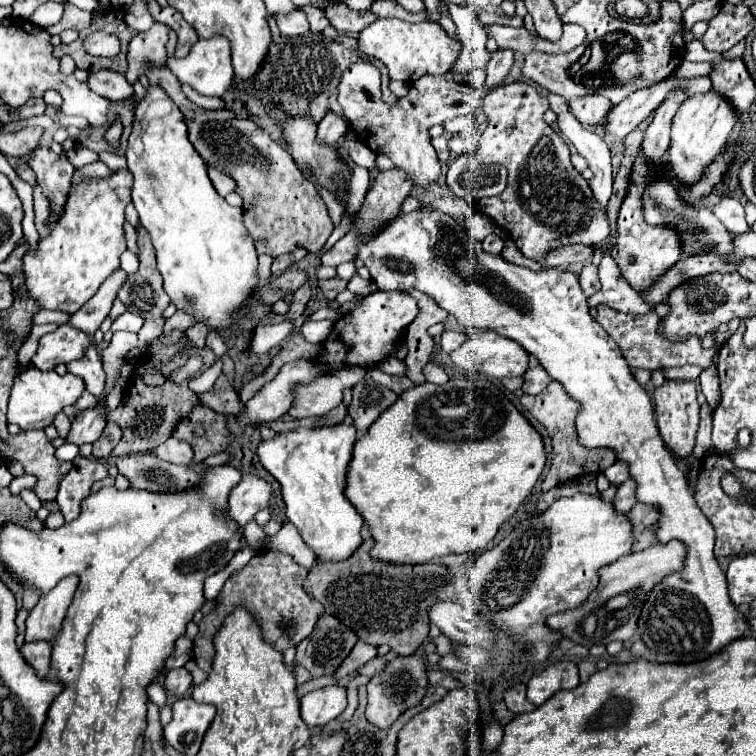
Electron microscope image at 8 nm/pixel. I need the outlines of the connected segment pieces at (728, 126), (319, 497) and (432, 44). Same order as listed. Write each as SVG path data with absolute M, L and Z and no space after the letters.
M709 91L709 95L693 95L693 99L683 101L677 115L673 117L671 143L669 143L669 167L673 171L677 185L691 187L703 179L705 169L725 147L727 137L735 123L737 115L733 107L713 91Z
M333 425L333 427L299 427L295 431L281 431L273 439L265 439L257 445L259 463L279 481L281 495L285 501L285 513L289 521L299 529L305 543L315 551L321 559L347 559L361 545L361 515L353 509L353 505L345 499L345 473L351 459L351 449L357 439L355 425Z
M377 19L359 33L357 41L361 55L379 59L389 69L391 79L405 83L413 83L423 75L443 75L451 71L461 49L439 23L405 23L399 19Z

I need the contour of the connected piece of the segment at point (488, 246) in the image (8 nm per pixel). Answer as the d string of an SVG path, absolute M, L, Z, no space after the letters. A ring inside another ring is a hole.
M491 233L491 235L487 235L487 237L481 241L481 245L483 245L483 251L487 251L487 253L491 253L491 255L499 255L501 249L503 249L503 245L505 245L505 241L503 241L499 235Z

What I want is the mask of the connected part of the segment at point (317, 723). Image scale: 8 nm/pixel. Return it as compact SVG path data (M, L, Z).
M331 685L309 691L301 697L301 717L307 725L323 729L331 719L339 717L347 707L347 691Z

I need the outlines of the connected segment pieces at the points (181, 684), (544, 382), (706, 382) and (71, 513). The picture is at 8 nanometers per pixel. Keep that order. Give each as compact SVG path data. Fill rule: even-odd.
M185 667L181 669L173 669L169 671L169 675L165 675L165 689L167 693L175 695L175 697L183 697L189 689L191 689L191 675Z
M535 367L535 369L529 369L523 377L523 391L527 395L537 395L539 391L543 391L545 387L549 385L549 375L545 375L545 369L543 367Z
M715 367L703 369L703 373L699 375L699 381L701 381L701 391L703 391L707 403L715 409L715 405L717 405L717 401L719 401L719 379L717 379L717 369L715 369Z
M79 455L73 463L75 467L65 475L65 479L61 479L57 495L65 521L73 521L81 513L81 501L89 495L91 485L107 477L107 467L97 459L85 459Z

